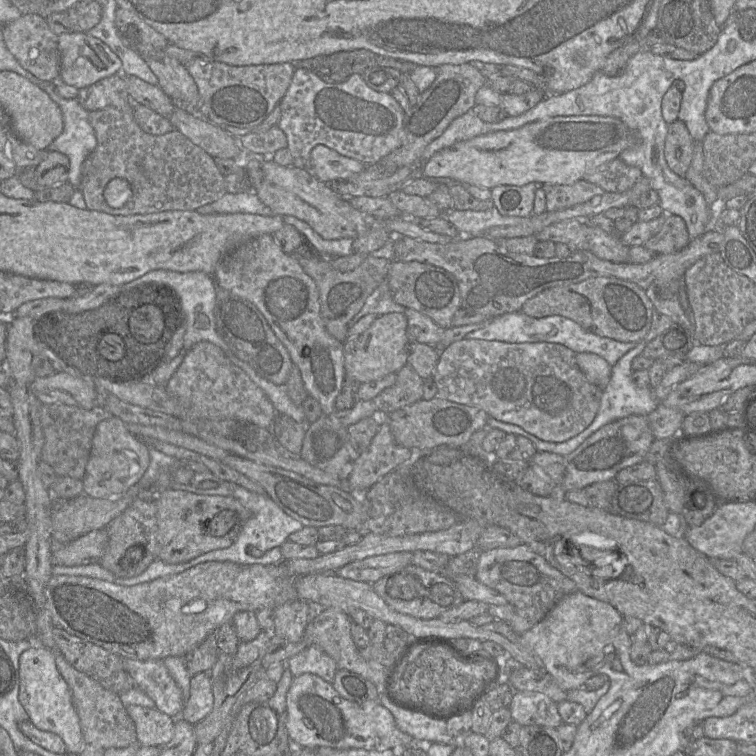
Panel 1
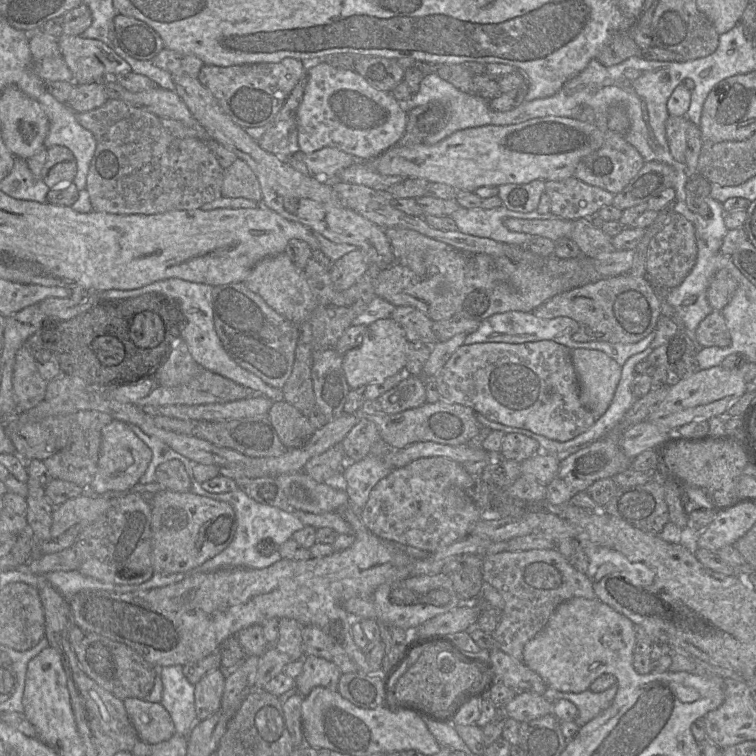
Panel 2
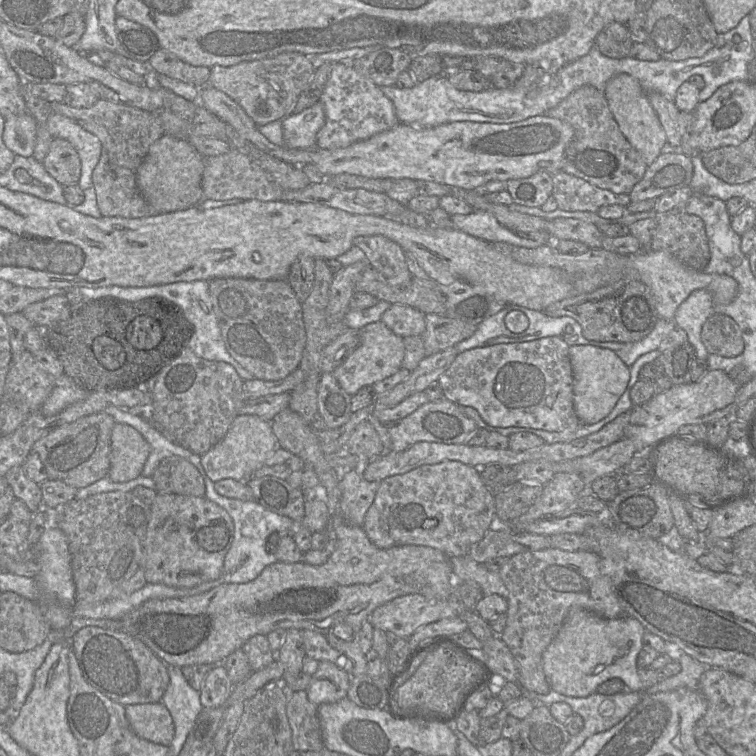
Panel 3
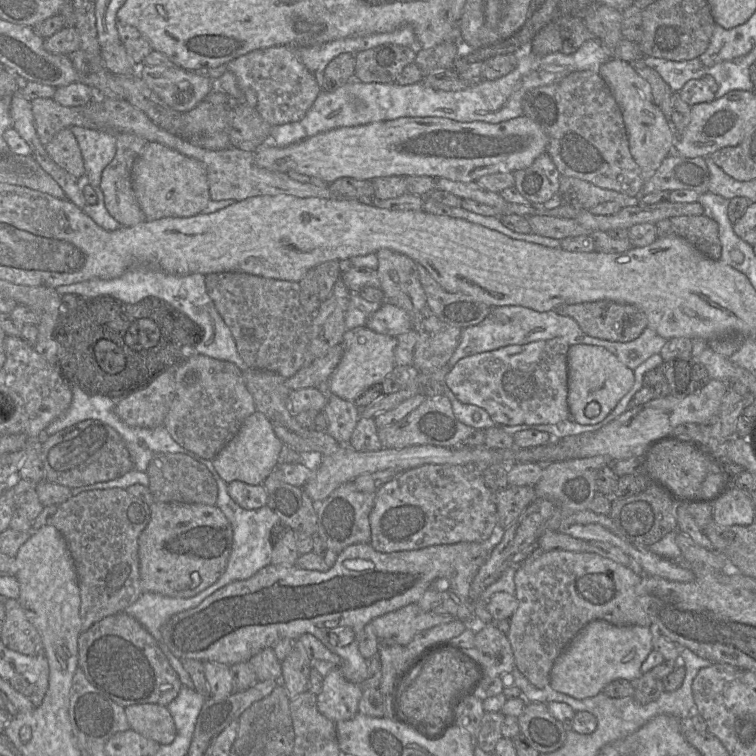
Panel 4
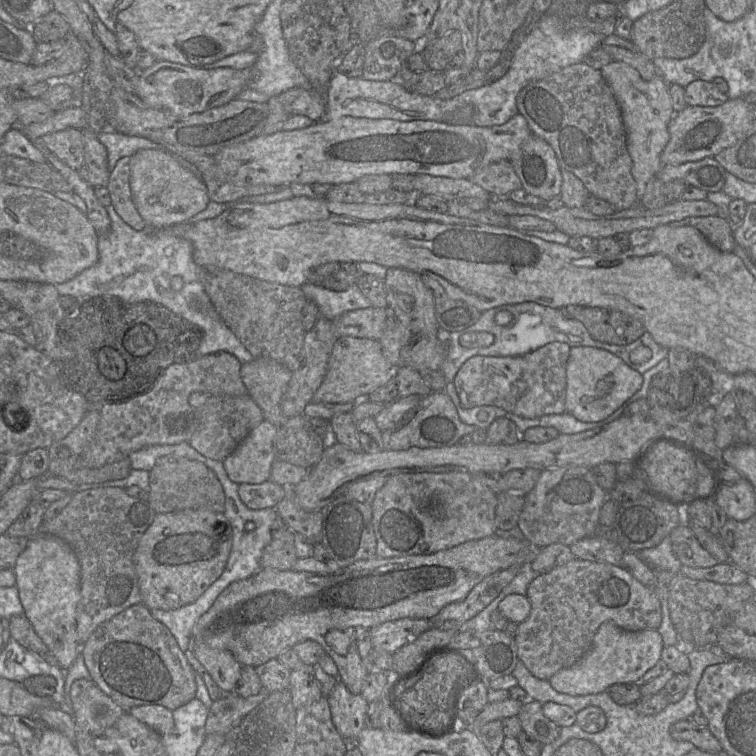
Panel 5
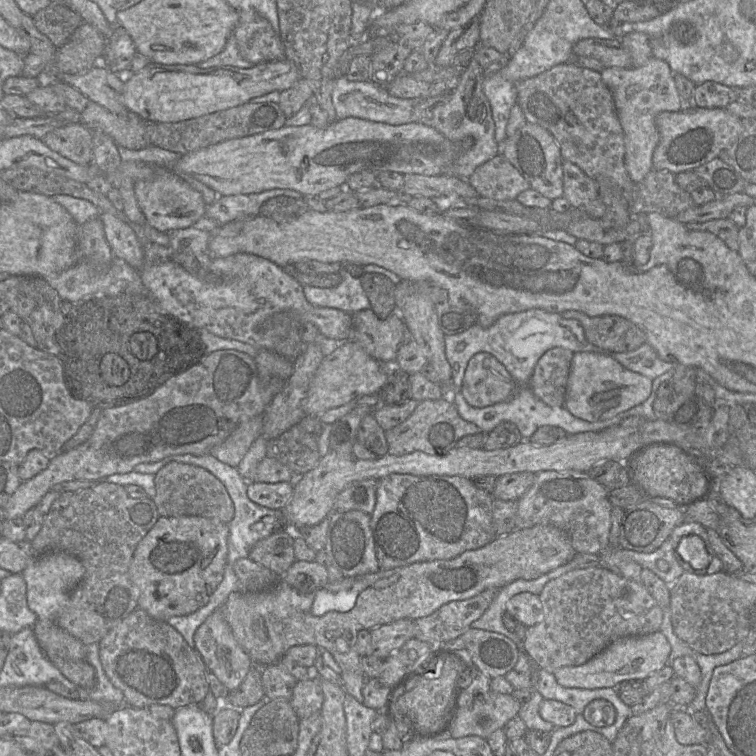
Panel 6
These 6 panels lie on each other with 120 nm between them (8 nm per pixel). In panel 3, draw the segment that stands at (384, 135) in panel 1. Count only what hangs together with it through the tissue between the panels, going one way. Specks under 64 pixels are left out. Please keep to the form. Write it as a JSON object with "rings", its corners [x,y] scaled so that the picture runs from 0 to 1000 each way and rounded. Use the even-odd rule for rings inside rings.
{"rings":[[[442,83],[423,128],[430,163],[418,181],[417,194],[427,198],[456,196],[484,185],[528,163],[519,134],[491,106],[475,98],[463,83]]]}

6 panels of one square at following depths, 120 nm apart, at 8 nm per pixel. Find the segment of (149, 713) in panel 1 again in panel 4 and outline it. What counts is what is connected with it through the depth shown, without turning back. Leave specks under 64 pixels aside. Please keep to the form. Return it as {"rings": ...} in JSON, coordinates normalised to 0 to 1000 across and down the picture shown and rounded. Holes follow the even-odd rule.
{"rings":[[[176,931],[165,935],[168,954],[177,967],[209,981],[226,984],[233,975],[230,951],[221,934],[210,931]]]}

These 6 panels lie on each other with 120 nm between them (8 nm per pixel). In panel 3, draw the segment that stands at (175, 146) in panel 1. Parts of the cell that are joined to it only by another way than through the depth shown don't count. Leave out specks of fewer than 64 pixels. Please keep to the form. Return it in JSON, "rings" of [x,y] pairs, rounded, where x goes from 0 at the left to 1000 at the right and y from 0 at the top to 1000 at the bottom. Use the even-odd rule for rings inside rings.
{"rings":[[[131,130],[119,142],[112,143],[90,140],[83,135],[67,135],[66,139],[71,148],[98,159],[108,169],[127,179],[134,188],[134,205],[122,228],[122,241],[127,255],[128,271],[135,286],[185,288],[206,283],[184,254],[180,242],[180,225],[194,204],[197,194],[218,176],[212,159],[205,151],[198,147],[152,136],[135,130]]]}

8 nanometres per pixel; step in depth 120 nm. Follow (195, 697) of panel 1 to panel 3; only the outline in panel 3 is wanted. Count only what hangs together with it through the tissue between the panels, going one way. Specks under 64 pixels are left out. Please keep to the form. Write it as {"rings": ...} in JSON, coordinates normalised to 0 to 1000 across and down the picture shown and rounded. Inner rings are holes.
{"rings":[[[295,878],[282,881],[274,890],[265,913],[265,929],[269,937],[299,931],[310,907]]]}

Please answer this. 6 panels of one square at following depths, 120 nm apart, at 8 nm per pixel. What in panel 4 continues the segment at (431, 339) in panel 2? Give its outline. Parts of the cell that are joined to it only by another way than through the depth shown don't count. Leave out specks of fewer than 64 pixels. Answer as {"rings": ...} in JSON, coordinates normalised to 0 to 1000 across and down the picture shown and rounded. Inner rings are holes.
{"rings":[[[507,399],[503,407],[487,421],[483,431],[497,440],[525,446],[549,435],[549,421],[534,409]]]}

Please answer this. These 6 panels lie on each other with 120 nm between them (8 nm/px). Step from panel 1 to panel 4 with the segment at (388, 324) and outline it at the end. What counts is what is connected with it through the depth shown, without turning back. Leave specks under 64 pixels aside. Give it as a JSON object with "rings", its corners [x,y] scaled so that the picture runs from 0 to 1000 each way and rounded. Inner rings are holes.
{"rings":[[[483,430],[459,435],[454,443],[454,470],[450,480],[437,497],[429,515],[434,521],[444,522],[455,529],[467,532],[489,511],[505,507],[524,484],[521,464],[525,446],[503,442]]]}

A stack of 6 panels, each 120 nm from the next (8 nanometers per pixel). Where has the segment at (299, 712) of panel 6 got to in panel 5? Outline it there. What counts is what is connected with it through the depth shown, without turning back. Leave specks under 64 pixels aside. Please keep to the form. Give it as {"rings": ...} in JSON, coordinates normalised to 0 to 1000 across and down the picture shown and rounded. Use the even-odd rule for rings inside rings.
{"rings":[[[402,877],[384,888],[381,913],[390,938],[406,934],[427,922],[415,893],[415,881]]]}

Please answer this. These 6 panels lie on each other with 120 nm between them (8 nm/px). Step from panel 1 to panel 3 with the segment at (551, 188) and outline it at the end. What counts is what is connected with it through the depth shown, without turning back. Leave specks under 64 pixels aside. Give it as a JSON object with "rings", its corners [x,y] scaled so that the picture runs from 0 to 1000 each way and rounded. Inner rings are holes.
{"rings":[[[746,226],[731,230],[730,239],[730,261],[737,267],[737,276],[745,279],[790,280],[800,271],[817,270],[829,274],[835,270],[832,257],[816,257],[804,250],[792,249]]]}

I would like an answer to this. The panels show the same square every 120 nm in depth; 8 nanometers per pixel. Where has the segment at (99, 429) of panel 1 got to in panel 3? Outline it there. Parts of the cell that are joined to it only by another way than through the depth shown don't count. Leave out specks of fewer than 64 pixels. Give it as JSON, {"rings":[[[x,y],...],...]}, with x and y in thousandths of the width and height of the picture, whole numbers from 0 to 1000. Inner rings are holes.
{"rings":[[[152,560],[147,574],[146,622],[143,632],[149,638],[169,638],[184,628],[197,604],[200,591],[189,577],[175,563],[164,560]]]}

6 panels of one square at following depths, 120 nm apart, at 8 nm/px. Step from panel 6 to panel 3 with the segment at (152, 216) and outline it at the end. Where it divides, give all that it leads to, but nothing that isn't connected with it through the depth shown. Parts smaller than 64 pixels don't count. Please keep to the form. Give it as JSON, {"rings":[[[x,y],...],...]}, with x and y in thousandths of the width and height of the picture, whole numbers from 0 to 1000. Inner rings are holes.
{"rings":[[[217,176],[196,197],[180,225],[184,254],[206,283],[243,278],[269,263],[271,209],[246,185]]]}

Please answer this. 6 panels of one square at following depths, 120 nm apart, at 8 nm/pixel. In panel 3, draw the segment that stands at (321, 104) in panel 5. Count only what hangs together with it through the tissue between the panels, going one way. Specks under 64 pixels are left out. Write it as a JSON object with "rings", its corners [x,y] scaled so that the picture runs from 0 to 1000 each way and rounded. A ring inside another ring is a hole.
{"rings":[[[374,69],[360,77],[321,81],[303,89],[284,86],[278,90],[274,112],[307,130],[343,168],[374,159],[388,151],[388,144],[417,93],[405,73],[394,69]]]}

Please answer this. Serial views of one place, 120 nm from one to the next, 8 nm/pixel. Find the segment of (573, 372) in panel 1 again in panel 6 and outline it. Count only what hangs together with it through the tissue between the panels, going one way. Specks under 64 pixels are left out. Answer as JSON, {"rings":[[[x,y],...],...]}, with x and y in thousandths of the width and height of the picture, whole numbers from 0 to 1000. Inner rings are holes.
{"rings":[[[743,459],[724,463],[700,503],[705,520],[726,537],[746,537],[758,466]],[[634,466],[620,476],[610,520],[626,538],[639,540],[673,528],[684,509],[669,485],[652,470]]]}

